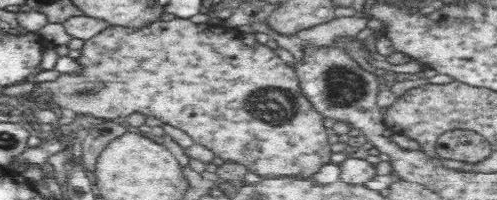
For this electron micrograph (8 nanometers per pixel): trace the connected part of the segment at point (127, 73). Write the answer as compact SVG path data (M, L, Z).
M172 19L172 21L156 21L150 23L142 29L126 29L126 27L110 26L102 33L98 33L96 37L87 39L80 49L80 57L76 60L82 64L82 75L78 77L70 77L69 75L60 75L52 82L38 79L34 83L34 88L30 96L25 98L44 100L52 106L58 106L68 115L94 117L103 120L114 120L115 118L124 119L132 113L142 113L146 118L158 118L163 123L172 125L187 133L193 139L194 143L204 145L212 150L216 157L221 157L225 161L241 163L245 165L248 171L256 173L264 178L278 178L282 176L296 176L300 179L306 179L314 175L320 167L330 163L332 151L328 143L328 129L324 127L320 114L312 109L312 104L300 95L299 83L297 75L281 58L266 44L257 44L255 47L245 45L240 38L234 35L234 31L228 31L221 25L196 25L192 21L180 21L180 19Z

